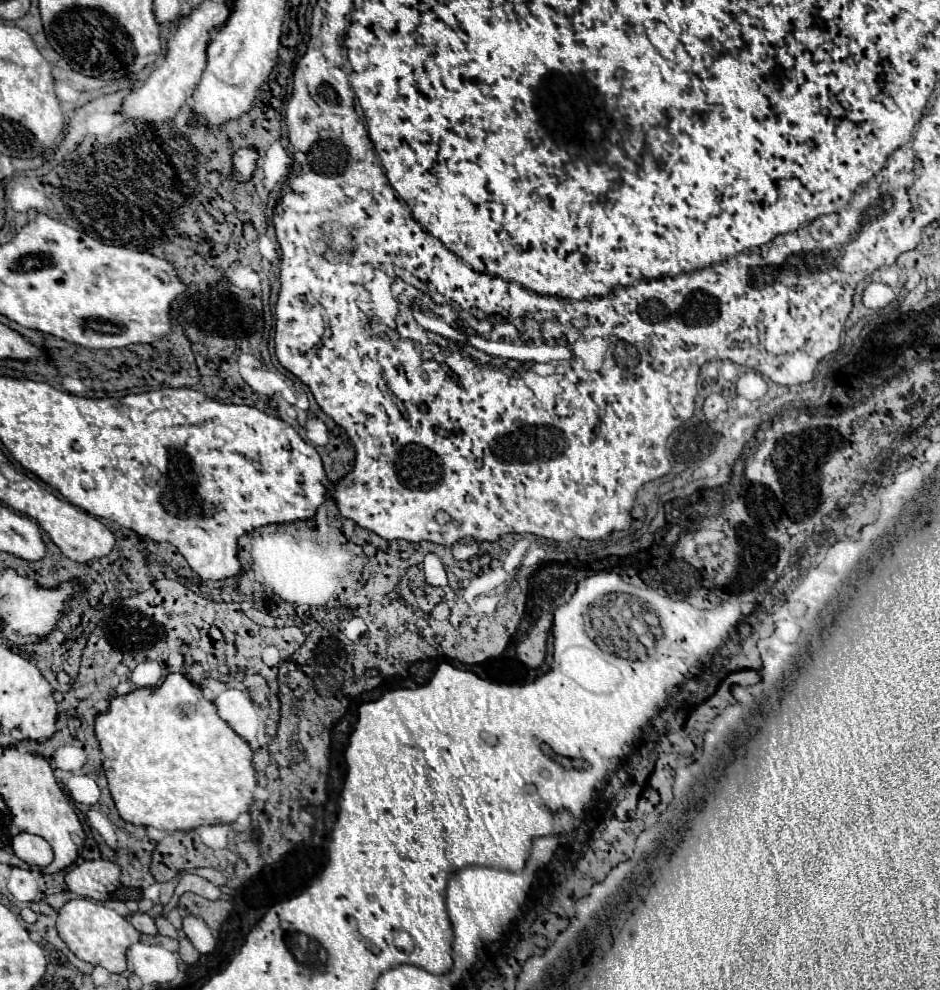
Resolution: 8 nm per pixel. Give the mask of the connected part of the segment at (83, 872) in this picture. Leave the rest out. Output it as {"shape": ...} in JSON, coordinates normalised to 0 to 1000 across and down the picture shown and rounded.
{"shape":[[[97,869],[76,877],[69,891],[76,901],[99,909],[114,909],[127,897],[129,875],[118,869]]]}

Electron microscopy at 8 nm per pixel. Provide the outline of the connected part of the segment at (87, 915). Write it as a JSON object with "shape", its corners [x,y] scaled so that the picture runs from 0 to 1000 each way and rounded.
{"shape":[[[80,907],[73,909],[65,919],[61,927],[61,941],[65,949],[71,954],[71,958],[88,972],[95,972],[99,976],[110,976],[120,984],[131,984],[135,980],[133,962],[139,954],[144,954],[150,943],[137,933],[135,927],[127,925],[122,919],[112,917],[105,911]]]}

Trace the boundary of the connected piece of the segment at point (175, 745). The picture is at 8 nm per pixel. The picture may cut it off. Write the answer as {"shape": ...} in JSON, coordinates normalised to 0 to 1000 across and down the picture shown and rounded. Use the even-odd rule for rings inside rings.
{"shape":[[[193,679],[180,681],[171,693],[148,695],[118,707],[116,719],[103,721],[101,741],[107,752],[110,778],[116,798],[133,830],[163,834],[167,838],[205,838],[224,832],[246,832],[259,820],[265,820],[271,806],[271,774],[265,752],[250,741],[222,709],[214,693]]]}

